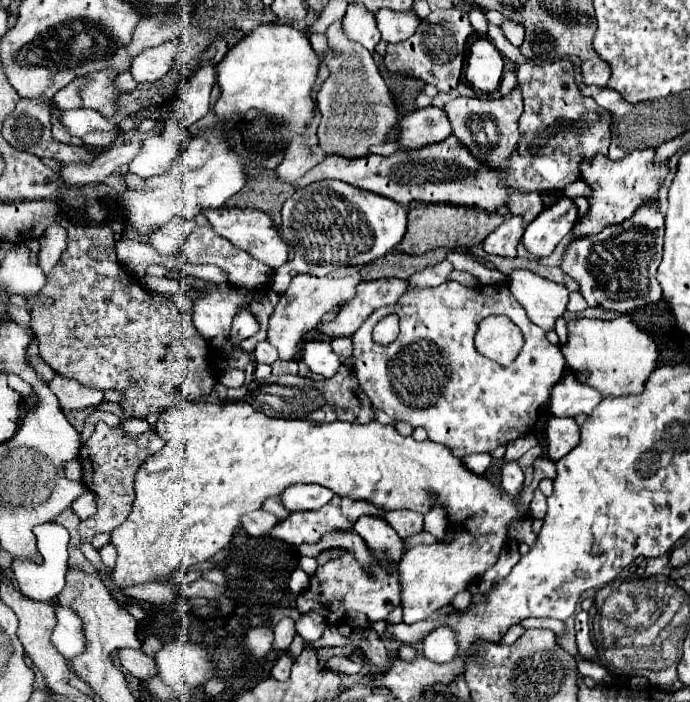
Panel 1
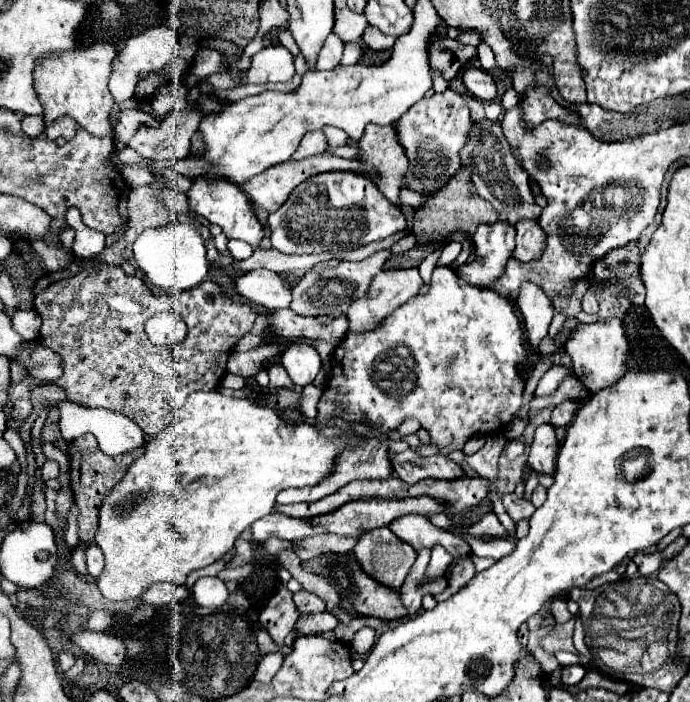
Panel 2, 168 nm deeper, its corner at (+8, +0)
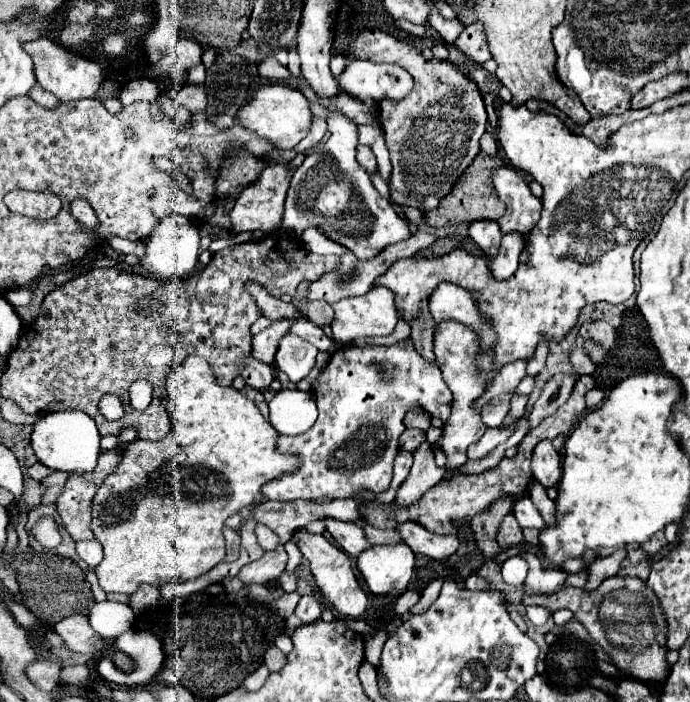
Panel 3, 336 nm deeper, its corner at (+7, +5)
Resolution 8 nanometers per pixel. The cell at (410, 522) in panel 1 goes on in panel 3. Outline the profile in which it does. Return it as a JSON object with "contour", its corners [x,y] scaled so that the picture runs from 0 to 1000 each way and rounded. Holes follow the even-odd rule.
{"contour":[[[587,742],[575,748],[575,756],[581,759],[581,768],[601,785],[613,788],[625,796],[645,796],[657,791],[665,779],[665,771],[659,762],[630,762],[622,759],[613,748],[601,742]]]}

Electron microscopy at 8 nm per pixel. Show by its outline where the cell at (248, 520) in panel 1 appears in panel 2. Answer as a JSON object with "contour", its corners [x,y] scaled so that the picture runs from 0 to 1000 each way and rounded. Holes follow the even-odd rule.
{"contour":[[[394,729],[365,746],[365,764],[371,772],[383,772],[391,764],[409,769],[438,769],[458,761],[470,761],[470,755],[458,755],[458,749],[452,749],[452,738],[423,738],[406,729]]]}

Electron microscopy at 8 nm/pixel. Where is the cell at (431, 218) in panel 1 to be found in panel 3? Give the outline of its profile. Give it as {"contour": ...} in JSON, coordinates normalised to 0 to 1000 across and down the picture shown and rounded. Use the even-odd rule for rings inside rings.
{"contour":[[[700,215],[688,224],[688,229],[680,235],[680,241],[674,241],[674,246],[662,255],[662,261],[657,264],[654,275],[645,278],[636,292],[625,301],[613,301],[613,312],[622,323],[645,323],[645,321],[662,321],[662,318],[683,318],[683,315],[694,315],[694,312],[723,312],[732,303],[732,289],[723,286],[714,264],[712,264],[712,246],[714,241],[720,241],[729,232],[726,221],[709,224]]]}

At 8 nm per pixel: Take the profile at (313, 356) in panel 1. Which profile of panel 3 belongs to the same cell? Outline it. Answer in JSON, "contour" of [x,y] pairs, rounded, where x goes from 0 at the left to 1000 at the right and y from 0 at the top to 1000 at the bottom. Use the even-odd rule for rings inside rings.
{"contour":[[[413,477],[404,486],[399,517],[404,528],[416,531],[422,546],[433,546],[454,526],[457,509],[459,509],[459,497],[454,497],[454,491],[448,491],[445,486],[436,486],[433,480]]]}

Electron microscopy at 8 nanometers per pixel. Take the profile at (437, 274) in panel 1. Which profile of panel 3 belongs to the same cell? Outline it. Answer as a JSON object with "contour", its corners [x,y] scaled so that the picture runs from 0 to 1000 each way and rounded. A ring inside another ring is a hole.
{"contour":[[[546,406],[541,409],[535,417],[523,420],[523,423],[503,423],[494,426],[488,432],[483,432],[483,460],[480,460],[480,472],[483,472],[483,483],[486,489],[509,489],[517,480],[535,480],[535,477],[564,477],[572,469],[575,460],[575,440],[570,437],[570,417],[564,417],[561,409]]]}

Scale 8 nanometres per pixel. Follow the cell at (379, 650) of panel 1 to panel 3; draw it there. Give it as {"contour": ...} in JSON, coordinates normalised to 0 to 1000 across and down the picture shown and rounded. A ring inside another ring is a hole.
{"contour":[[[372,745],[370,759],[372,759],[372,768],[375,768],[375,774],[378,774],[378,779],[381,779],[384,785],[393,785],[393,782],[396,782],[396,776],[401,776],[401,774],[404,774],[401,762],[399,762],[390,751],[384,751],[384,748],[378,748],[378,745]]]}

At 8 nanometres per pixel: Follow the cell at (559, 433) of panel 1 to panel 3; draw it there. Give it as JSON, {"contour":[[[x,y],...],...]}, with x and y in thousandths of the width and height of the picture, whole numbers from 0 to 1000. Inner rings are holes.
{"contour":[[[787,625],[775,634],[770,668],[772,679],[787,694],[804,694],[804,688],[813,682],[813,648],[801,640],[796,625]]]}

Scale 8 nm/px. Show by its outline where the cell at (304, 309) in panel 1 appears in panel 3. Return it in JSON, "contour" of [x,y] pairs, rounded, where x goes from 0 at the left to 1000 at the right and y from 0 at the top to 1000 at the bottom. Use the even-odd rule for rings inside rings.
{"contour":[[[607,326],[607,329],[604,329],[604,332],[599,332],[593,340],[581,343],[581,346],[570,346],[570,349],[564,349],[561,355],[555,355],[552,360],[546,360],[543,366],[529,369],[529,372],[520,372],[520,369],[517,369],[517,363],[514,363],[512,358],[503,358],[500,363],[494,363],[494,366],[491,366],[491,369],[494,369],[491,380],[486,380],[480,389],[465,392],[459,400],[454,400],[454,403],[451,403],[448,417],[445,417],[445,429],[468,426],[468,429],[474,429],[474,432],[483,432],[483,429],[491,429],[491,426],[500,426],[500,423],[529,420],[529,417],[541,409],[541,403],[543,403],[552,392],[558,392],[558,389],[561,389],[561,383],[564,383],[570,375],[575,375],[575,372],[581,372],[581,369],[587,369],[587,366],[599,366],[607,355],[622,352],[628,343],[630,343],[630,338],[628,338],[625,332],[619,332],[619,329],[610,329],[610,326]]]}

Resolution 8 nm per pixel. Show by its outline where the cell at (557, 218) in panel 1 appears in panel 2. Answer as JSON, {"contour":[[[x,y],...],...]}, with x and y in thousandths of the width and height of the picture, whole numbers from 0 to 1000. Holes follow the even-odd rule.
{"contour":[[[754,313],[748,319],[748,353],[742,365],[751,373],[777,370],[788,356],[788,342],[791,342],[791,333],[780,322],[780,313]]]}

